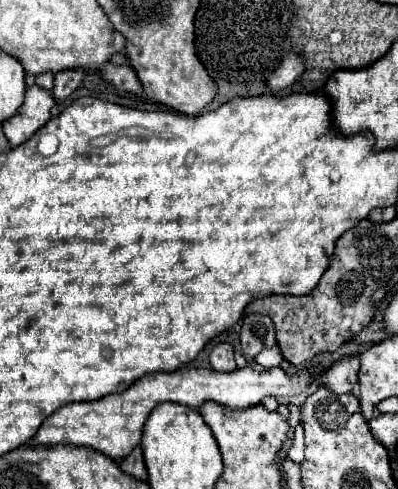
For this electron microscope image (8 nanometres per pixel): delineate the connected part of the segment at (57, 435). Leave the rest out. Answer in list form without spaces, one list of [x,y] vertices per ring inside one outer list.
[[[251,361],[247,367],[235,369],[233,373],[217,373],[213,369],[189,367],[189,369],[177,369],[177,371],[171,373],[151,372],[149,375],[147,373],[144,375],[145,377],[137,379],[137,383],[133,383],[123,393],[110,394],[98,401],[69,402],[69,405],[67,405],[68,401],[64,399],[63,403],[60,399],[61,409],[56,409],[53,415],[48,416],[43,421],[43,425],[39,427],[33,439],[29,441],[29,445],[53,447],[53,445],[61,443],[61,445],[75,445],[75,447],[93,447],[95,451],[99,449],[99,453],[119,461],[119,459],[127,457],[133,451],[135,445],[139,445],[143,425],[145,425],[149,413],[153,411],[155,403],[175,401],[175,403],[189,405],[189,407],[197,409],[203,401],[215,401],[215,403],[221,403],[225,407],[239,409],[239,407],[249,407],[249,405],[261,403],[261,399],[265,395],[281,397],[281,395],[301,393],[317,373],[311,373],[307,369],[305,373],[289,377],[281,367],[263,369],[259,363]]]

